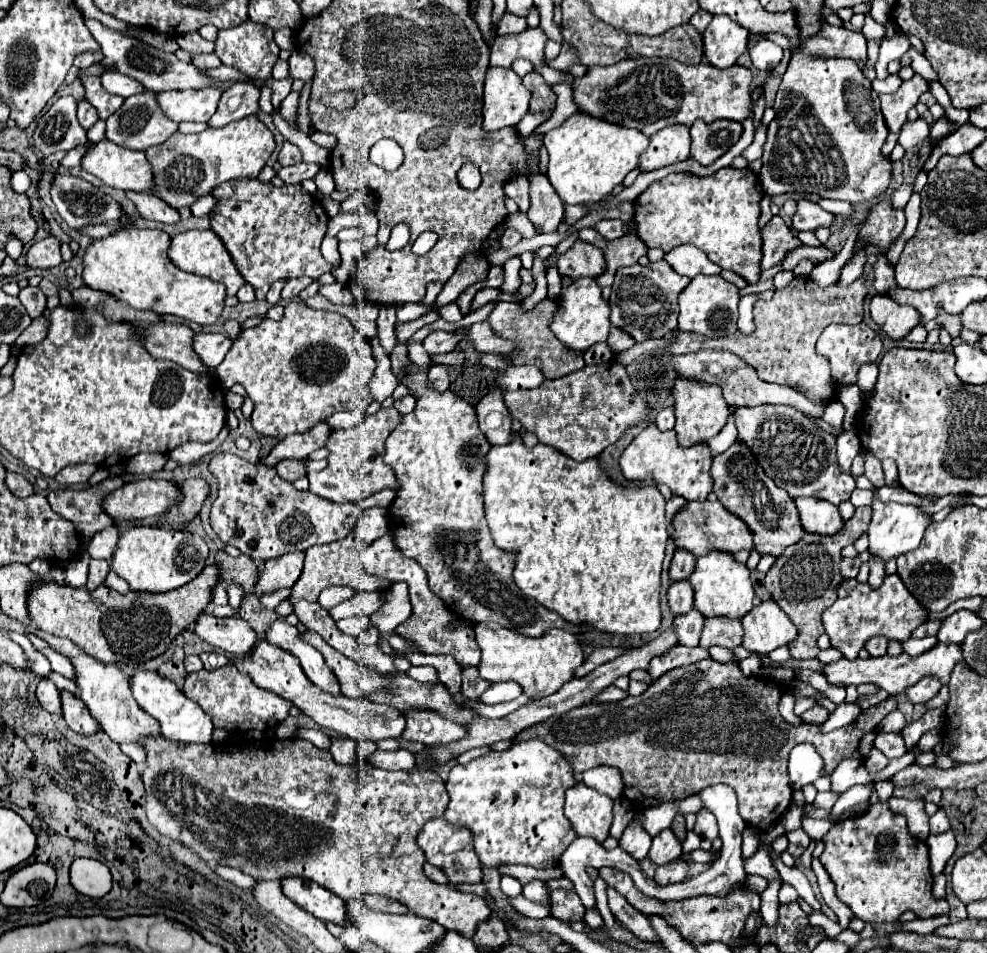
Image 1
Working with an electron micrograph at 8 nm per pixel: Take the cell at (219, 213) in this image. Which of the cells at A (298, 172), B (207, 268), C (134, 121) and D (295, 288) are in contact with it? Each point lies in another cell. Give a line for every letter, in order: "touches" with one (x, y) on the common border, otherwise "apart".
A: touches (292, 184)
B: touches (229, 255)
C: apart
D: touches (301, 277)

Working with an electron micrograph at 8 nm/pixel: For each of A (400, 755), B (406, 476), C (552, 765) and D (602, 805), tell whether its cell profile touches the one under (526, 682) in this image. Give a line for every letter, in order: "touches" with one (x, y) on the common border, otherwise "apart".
A: apart
B: touches (528, 635)
C: apart
D: apart

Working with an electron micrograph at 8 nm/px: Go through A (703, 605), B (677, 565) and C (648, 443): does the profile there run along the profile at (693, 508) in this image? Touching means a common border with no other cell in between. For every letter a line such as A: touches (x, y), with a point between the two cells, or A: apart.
A: touches (716, 550)
B: touches (687, 551)
C: touches (697, 501)

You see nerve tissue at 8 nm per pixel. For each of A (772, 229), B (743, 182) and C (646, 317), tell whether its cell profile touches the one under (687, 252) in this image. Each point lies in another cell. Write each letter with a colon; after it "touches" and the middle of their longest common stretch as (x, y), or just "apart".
A: apart
B: touches (701, 251)
C: touches (675, 270)

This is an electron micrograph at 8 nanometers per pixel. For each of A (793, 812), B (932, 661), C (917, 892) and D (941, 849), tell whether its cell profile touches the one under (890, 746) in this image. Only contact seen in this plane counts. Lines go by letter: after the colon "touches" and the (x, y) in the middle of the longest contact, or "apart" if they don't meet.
A: apart
B: apart
C: apart
D: apart

